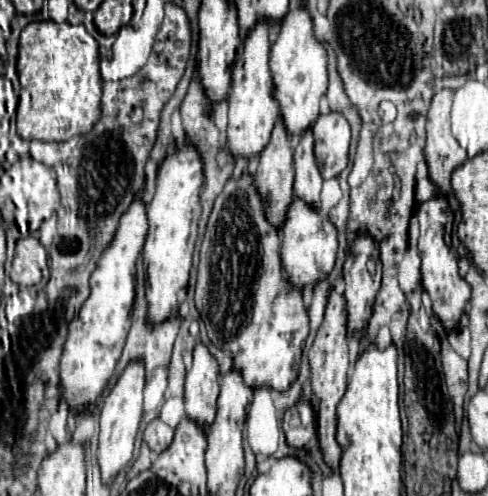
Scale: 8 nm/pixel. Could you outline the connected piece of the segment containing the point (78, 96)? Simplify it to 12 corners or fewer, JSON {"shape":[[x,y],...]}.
{"shape":[[28,23],[18,134],[68,141],[100,119],[100,47],[84,25]]}

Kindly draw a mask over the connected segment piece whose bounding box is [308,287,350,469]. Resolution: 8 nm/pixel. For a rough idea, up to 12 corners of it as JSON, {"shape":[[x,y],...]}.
{"shape":[[334,287],[310,347],[312,405],[336,469],[336,407],[348,385],[348,311]]}

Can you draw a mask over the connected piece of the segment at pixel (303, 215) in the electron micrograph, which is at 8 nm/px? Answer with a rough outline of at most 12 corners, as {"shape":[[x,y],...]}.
{"shape":[[294,197],[280,229],[284,273],[304,287],[328,277],[338,229]]}

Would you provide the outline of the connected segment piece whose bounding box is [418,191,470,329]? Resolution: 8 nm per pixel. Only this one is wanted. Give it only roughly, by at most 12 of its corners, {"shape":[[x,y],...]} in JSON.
{"shape":[[446,197],[420,203],[422,285],[446,329],[458,327],[470,285],[444,241]]}

